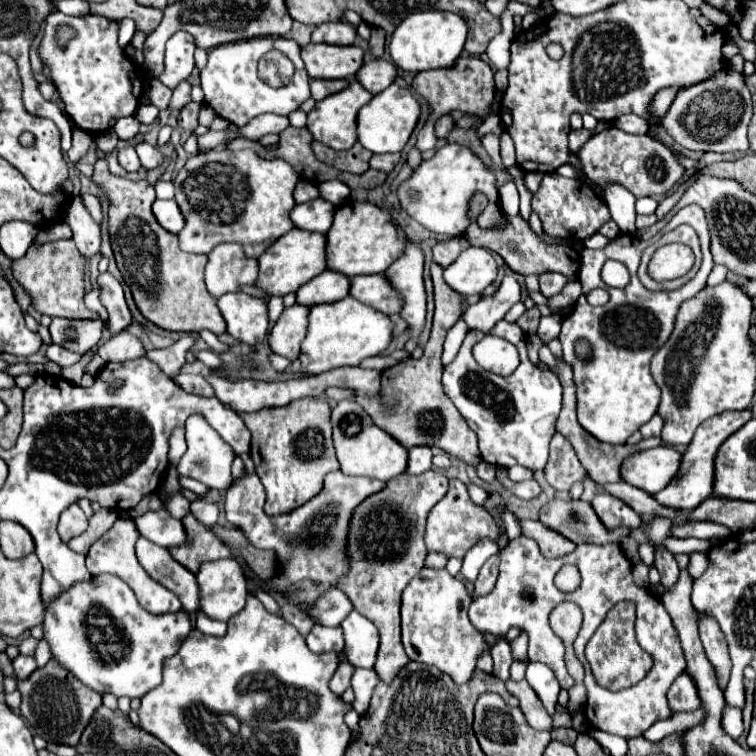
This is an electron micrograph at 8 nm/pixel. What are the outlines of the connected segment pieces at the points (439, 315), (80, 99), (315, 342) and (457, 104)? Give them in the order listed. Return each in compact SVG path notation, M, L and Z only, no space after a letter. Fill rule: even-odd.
M437 263L431 265L431 279L433 279L433 287L435 287L435 317L433 317L431 337L425 345L423 357L419 357L417 361L413 361L413 359L401 361L401 363L383 371L381 387L383 387L383 399L385 401L357 397L357 403L369 413L369 417L373 419L373 423L377 427L381 427L389 435L393 435L393 439L397 439L403 447L407 447L407 449L415 447L415 445L439 447L439 449L447 451L449 455L457 457L459 461L463 461L465 465L477 467L481 463L481 455L479 455L479 447L477 447L477 435L465 423L465 419L461 417L457 407L453 407L451 399L445 395L443 385L441 385L443 341L445 341L447 329L461 317L463 295L459 295L457 291L453 291L445 283L443 267L437 265ZM387 403L395 403L393 413L385 411Z
M57 11L45 19L45 31L37 53L51 69L53 83L67 105L69 117L77 127L89 133L109 131L119 117L133 115L143 91L143 71L119 49L117 33L119 23L115 19L91 13L83 17L71 17ZM63 23L75 27L77 37L69 41L65 49L59 49L55 45L55 27Z
M345 297L335 303L313 305L309 311L307 337L301 343L301 367L309 375L319 375L331 369L359 365L363 359L379 355L387 349L391 341L391 329L393 325L389 317L381 315L379 311L373 311L371 307L365 307L363 303L357 303L351 297Z
M459 57L453 67L449 69L433 69L433 71L421 71L413 77L411 83L413 91L419 93L427 105L429 105L429 119L425 123L425 129L417 137L419 151L433 149L437 143L435 137L435 121L451 111L463 111L469 115L479 115L487 119L493 111L493 97L495 97L495 83L493 83L493 69L489 63L485 63L479 57Z

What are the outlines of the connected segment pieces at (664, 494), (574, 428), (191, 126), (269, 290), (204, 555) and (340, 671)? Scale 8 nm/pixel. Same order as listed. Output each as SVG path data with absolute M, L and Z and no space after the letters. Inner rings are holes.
M745 409L745 411L723 411L723 413L717 413L711 419L707 419L705 423L701 423L697 427L695 435L693 435L693 441L689 443L689 447L687 447L687 451L681 459L681 467L679 467L677 475L673 477L673 481L665 489L653 493L651 497L663 507L673 507L673 509L679 509L679 511L685 511L685 513L691 511L693 507L697 507L701 501L705 501L711 495L713 459L715 459L717 447L721 445L721 441L727 439L727 435L737 431L749 419L751 419L751 411Z
M541 347L539 359L543 361L547 367L551 367L553 373L557 373L557 377L559 377L559 381L561 381L561 385L563 385L563 409L561 409L561 413L559 413L557 431L573 445L573 449L575 449L575 453L577 453L581 465L587 469L587 473L591 475L591 479L593 479L595 483L601 485L601 483L619 481L619 479L621 479L621 477L619 477L619 465L621 465L621 461L623 461L627 455L631 455L631 453L635 453L635 451L650 449L661 444L662 440L660 437L644 438L637 445L627 445L627 443L623 443L623 445L609 445L609 443L601 443L599 439L595 439L595 437L593 437L591 433L587 433L587 431L579 425L579 421L577 421L577 413L575 413L573 367L571 367L569 363L565 363L563 357L555 357L555 355L549 351L549 347Z
M189 103L185 105L185 109L179 113L179 127L185 129L185 131L195 131L199 127L199 121L197 121L197 115L199 115L199 103Z
M291 229L287 235L277 239L271 247L263 251L263 255L257 259L259 261L259 275L255 279L257 289L265 291L265 301L271 297L283 297L287 293L295 293L303 283L311 281L319 273L327 269L325 265L325 235L317 233L307 233L301 229Z
M185 515L181 523L185 527L187 539L179 547L171 547L169 553L191 573L197 573L199 565L205 561L217 561L231 555L229 549L209 531L209 527L201 527L201 523L193 519L193 515Z
M339 663L339 667L337 667L337 671L333 673L333 677L331 677L331 681L329 681L329 689L335 693L335 695L339 695L341 697L341 693L347 689L347 687L351 687L351 675L353 675L353 665L351 663Z

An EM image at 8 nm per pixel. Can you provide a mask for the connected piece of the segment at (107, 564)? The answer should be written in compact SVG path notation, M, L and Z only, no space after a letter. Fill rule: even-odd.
M117 519L113 523L113 527L109 531L105 531L89 549L87 553L87 569L97 575L97 573L113 573L119 575L137 595L137 601L143 609L147 609L149 613L171 613L171 611L181 611L181 601L177 599L175 593L171 593L169 589L165 589L163 585L159 585L157 581L153 581L145 569L139 565L137 557L135 557L135 541L139 539L137 529L133 527L131 519Z

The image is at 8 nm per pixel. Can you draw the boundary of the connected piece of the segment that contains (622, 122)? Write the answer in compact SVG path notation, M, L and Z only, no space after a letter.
M626 114L615 121L620 129L631 134L646 134L649 130L648 123L635 114Z

